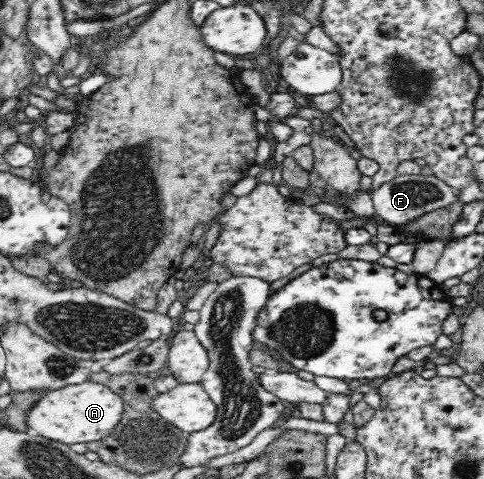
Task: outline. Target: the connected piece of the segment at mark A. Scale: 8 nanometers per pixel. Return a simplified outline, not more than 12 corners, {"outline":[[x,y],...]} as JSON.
{"outline":[[96,382],[47,390],[28,431],[67,445],[108,436],[123,400]]}

